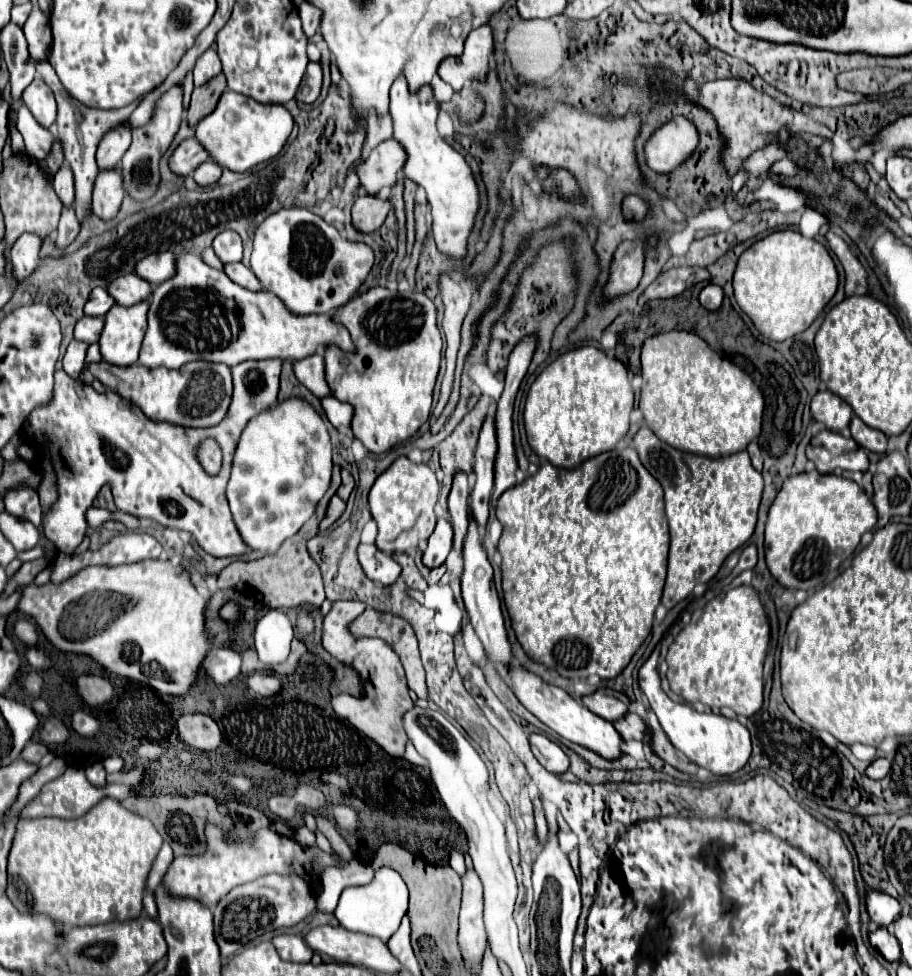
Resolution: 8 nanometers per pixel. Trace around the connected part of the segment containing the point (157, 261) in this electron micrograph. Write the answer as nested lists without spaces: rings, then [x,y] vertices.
[[[168,250],[148,254],[148,256],[144,256],[144,260],[136,262],[134,272],[138,276],[142,276],[142,280],[150,282],[152,286],[158,286],[158,284],[166,282],[168,276],[172,276],[176,272],[176,258]]]

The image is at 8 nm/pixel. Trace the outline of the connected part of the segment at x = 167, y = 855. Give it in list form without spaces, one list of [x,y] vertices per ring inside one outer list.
[[[162,844],[152,868],[150,868],[150,874],[148,874],[148,884],[146,884],[146,892],[154,892],[156,886],[160,884],[160,880],[164,878],[170,862],[172,862],[174,854],[172,854],[172,848],[168,844]]]

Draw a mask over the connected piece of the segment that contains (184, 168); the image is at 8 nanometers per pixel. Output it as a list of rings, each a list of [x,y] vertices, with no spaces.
[[[186,138],[168,158],[168,166],[176,176],[188,176],[204,160],[208,160],[208,152],[194,138]]]

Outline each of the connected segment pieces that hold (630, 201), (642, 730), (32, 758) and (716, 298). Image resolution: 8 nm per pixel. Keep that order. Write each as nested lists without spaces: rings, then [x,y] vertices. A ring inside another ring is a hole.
[[[628,194],[622,200],[622,216],[626,222],[640,222],[648,214],[648,202],[636,194]]]
[[[628,712],[624,718],[620,718],[614,726],[622,734],[624,740],[644,740],[648,734],[648,726],[644,724],[644,720],[632,712]]]
[[[30,742],[24,746],[24,752],[20,756],[22,756],[22,760],[26,760],[30,764],[38,764],[46,752],[48,752],[48,748],[42,742]]]
[[[708,284],[702,292],[700,292],[700,304],[706,308],[706,310],[718,310],[720,304],[722,304],[722,298],[724,298],[724,290],[716,284]]]

